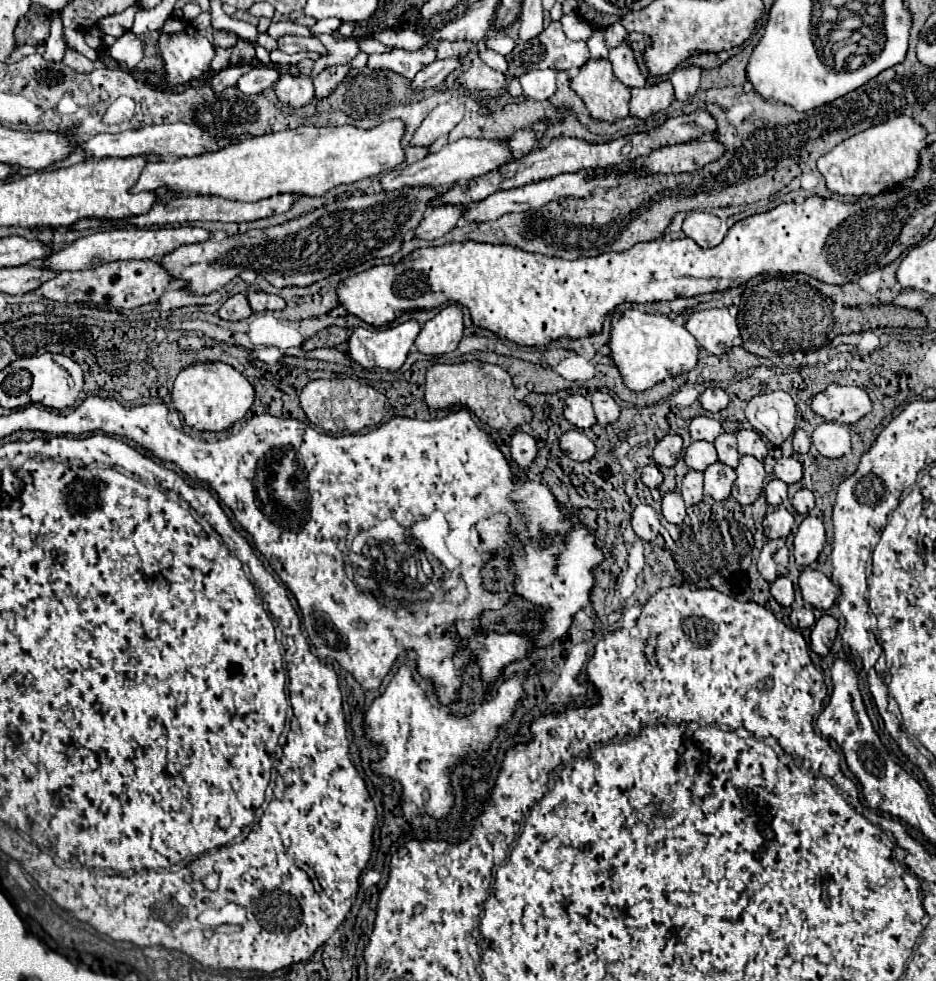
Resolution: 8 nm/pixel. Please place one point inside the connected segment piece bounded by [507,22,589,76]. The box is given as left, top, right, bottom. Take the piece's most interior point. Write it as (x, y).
(552, 49)

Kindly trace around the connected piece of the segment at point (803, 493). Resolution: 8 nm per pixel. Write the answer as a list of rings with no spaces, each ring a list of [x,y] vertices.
[[[801,488],[801,490],[795,492],[791,504],[799,514],[807,514],[815,506],[815,496],[813,496],[813,492],[809,488]]]

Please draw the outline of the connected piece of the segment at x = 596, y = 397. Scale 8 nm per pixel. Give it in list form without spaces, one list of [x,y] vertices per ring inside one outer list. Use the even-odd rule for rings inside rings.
[[[597,390],[591,396],[591,402],[593,402],[593,410],[595,410],[595,416],[597,416],[599,424],[611,424],[611,422],[615,422],[619,418],[621,408],[617,406],[617,402],[613,400],[611,394]]]

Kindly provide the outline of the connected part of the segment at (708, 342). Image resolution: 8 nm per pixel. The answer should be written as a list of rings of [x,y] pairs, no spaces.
[[[709,308],[693,312],[687,318],[685,326],[697,338],[697,342],[715,356],[729,352],[735,340],[739,338],[737,320],[727,312],[727,308]]]

